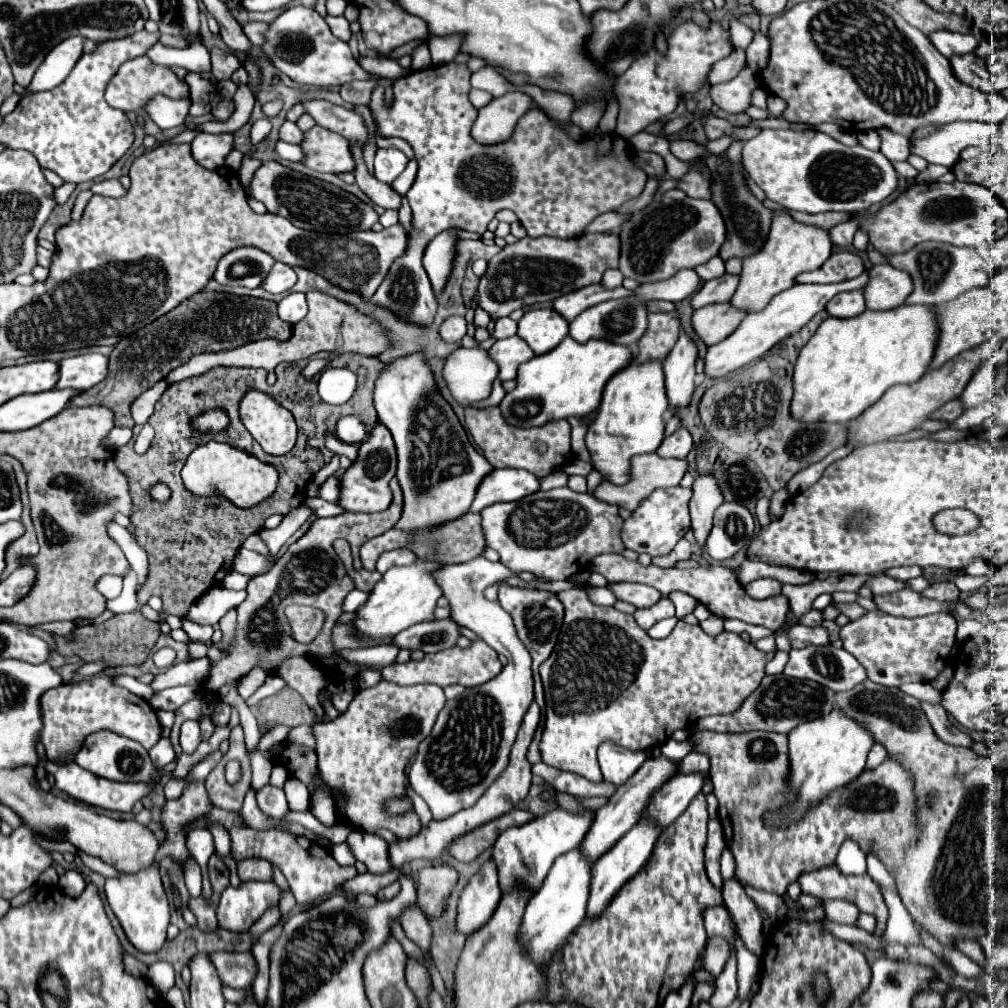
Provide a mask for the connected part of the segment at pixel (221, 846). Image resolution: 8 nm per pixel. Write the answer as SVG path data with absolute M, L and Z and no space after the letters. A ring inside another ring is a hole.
M213 826L213 828L211 828L211 832L213 832L213 838L215 838L215 848L217 848L217 854L219 854L221 858L231 856L231 854L229 854L229 844L231 844L229 834L227 834L221 826Z

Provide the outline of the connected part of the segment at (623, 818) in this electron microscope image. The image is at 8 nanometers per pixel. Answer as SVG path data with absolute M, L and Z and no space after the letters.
M657 756L657 758L647 758L645 764L623 784L617 788L617 792L609 798L609 802L599 808L595 812L595 820L591 824L591 830L587 832L587 836L583 838L579 850L585 852L591 860L597 860L601 858L611 846L615 846L615 842L625 834L629 832L641 818L645 806L649 804L653 792L657 792L657 788L661 788L665 782L669 782L675 774L677 774L677 764L675 760L669 760L665 756Z

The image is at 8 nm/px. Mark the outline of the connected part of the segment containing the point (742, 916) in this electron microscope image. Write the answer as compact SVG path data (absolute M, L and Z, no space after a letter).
M723 880L721 894L723 894L723 906L731 912L739 936L745 942L745 948L751 954L761 956L765 940L761 934L761 916L757 904L745 894L745 890L737 880Z

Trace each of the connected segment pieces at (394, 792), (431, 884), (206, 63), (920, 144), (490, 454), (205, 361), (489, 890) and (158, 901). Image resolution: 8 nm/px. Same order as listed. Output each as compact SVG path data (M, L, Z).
M381 680L371 688L357 690L347 712L343 712L337 720L315 724L313 728L317 740L315 750L295 742L287 742L287 744L275 742L269 750L275 752L279 764L289 770L289 776L301 780L309 788L309 792L313 792L317 786L317 776L315 776L315 764L317 764L323 782L331 786L329 794L335 802L335 810L341 820L345 820L345 804L347 804L347 818L351 820L353 826L363 828L367 832L387 828L399 838L409 838L421 830L419 816L411 812L413 806L409 798L397 800L391 796L405 796L405 784L407 784L405 768L409 760L415 756L419 742L429 736L437 720L437 714L443 706L445 706L445 694L441 686L435 684L399 686Z
M449 864L429 866L421 870L421 890L417 890L417 908L427 918L443 914L445 902L457 884L457 870Z
M161 42L153 44L145 56L153 64L161 66L181 66L189 72L209 72L211 70L211 58L205 44L191 44L187 48L171 48L163 46Z
M951 122L939 126L929 136L911 140L909 150L911 154L925 158L929 164L941 164L951 170L953 164L959 160L963 148L967 146L987 148L987 142L993 132L995 128L985 122Z
M499 406L465 408L465 428L493 468L523 468L543 478L551 474L553 468L559 468L571 460L571 426L567 420L551 420L541 428L509 428Z
M311 290L307 292L307 304L309 304L309 312L307 316L293 324L293 332L291 338L281 342L281 340L273 340L273 338L265 338L253 344L245 344L233 350L223 350L223 352L205 352L205 354L197 354L191 356L189 362L181 364L181 368L175 368L173 372L169 372L167 382L181 382L193 376L201 376L205 372L209 372L215 366L249 366L249 368L265 368L270 373L274 372L277 364L281 362L297 362L297 360L305 360L317 352L333 352L333 354L343 354L343 352L359 352L359 354L381 354L385 352L391 342L387 338L387 330L373 318L369 318L367 314L361 314L355 306L337 300L325 292L319 290Z
M493 860L485 862L481 870L463 888L457 904L457 930L467 936L479 930L495 912L503 892L497 880L497 866Z
M153 864L139 874L121 874L119 878L109 878L105 884L105 894L129 942L139 952L157 952L165 942L165 932L169 926L169 902L159 878L159 868Z

